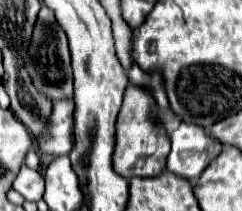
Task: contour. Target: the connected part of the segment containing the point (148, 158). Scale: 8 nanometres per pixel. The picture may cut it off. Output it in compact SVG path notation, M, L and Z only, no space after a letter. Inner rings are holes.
M133 84L127 86L123 106L115 124L115 150L113 150L113 170L127 180L131 180L133 176L155 176L163 172L163 158L167 158L167 150L171 144L167 134L155 134L155 130L151 130L151 114L147 114L147 110L153 108L155 102L151 94Z

